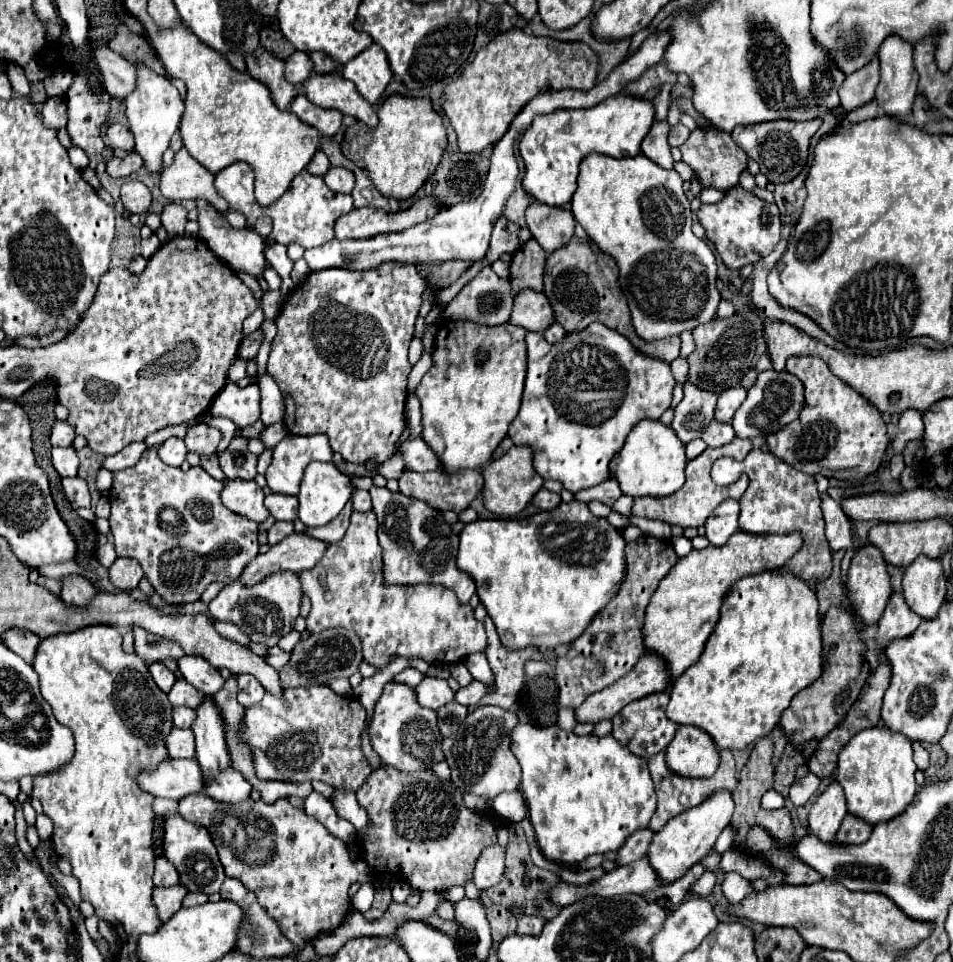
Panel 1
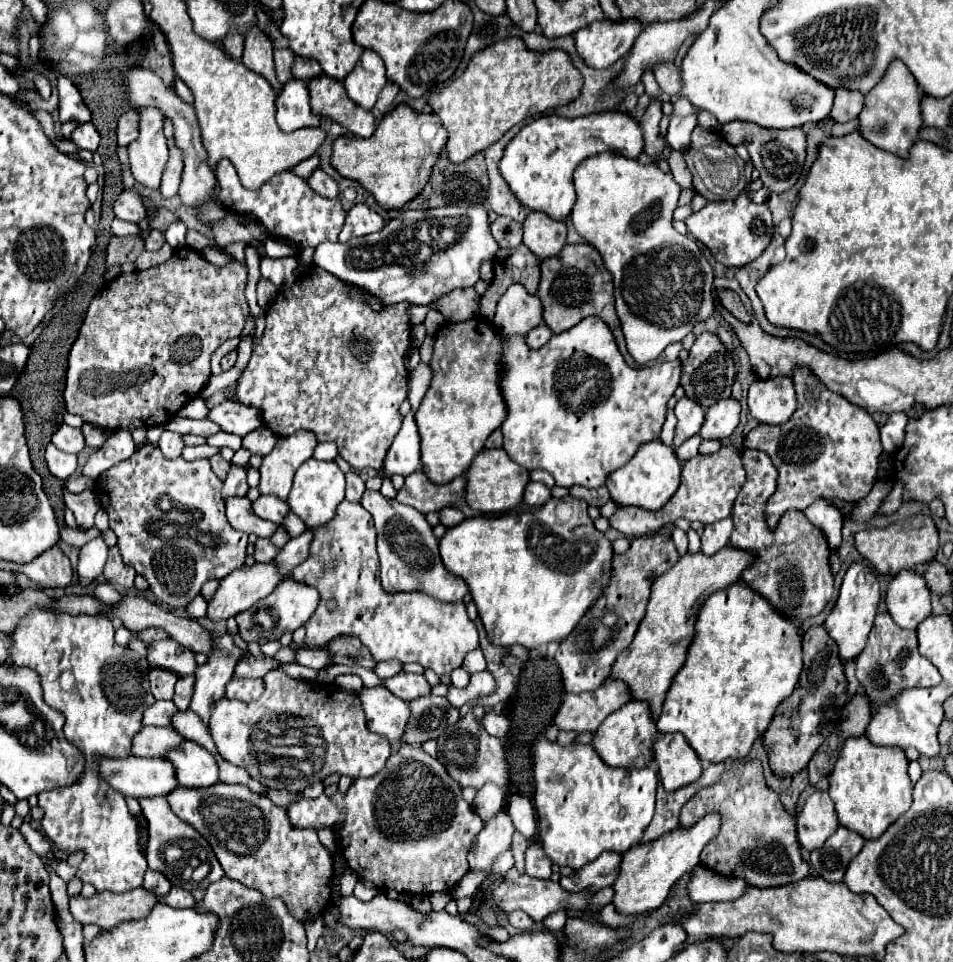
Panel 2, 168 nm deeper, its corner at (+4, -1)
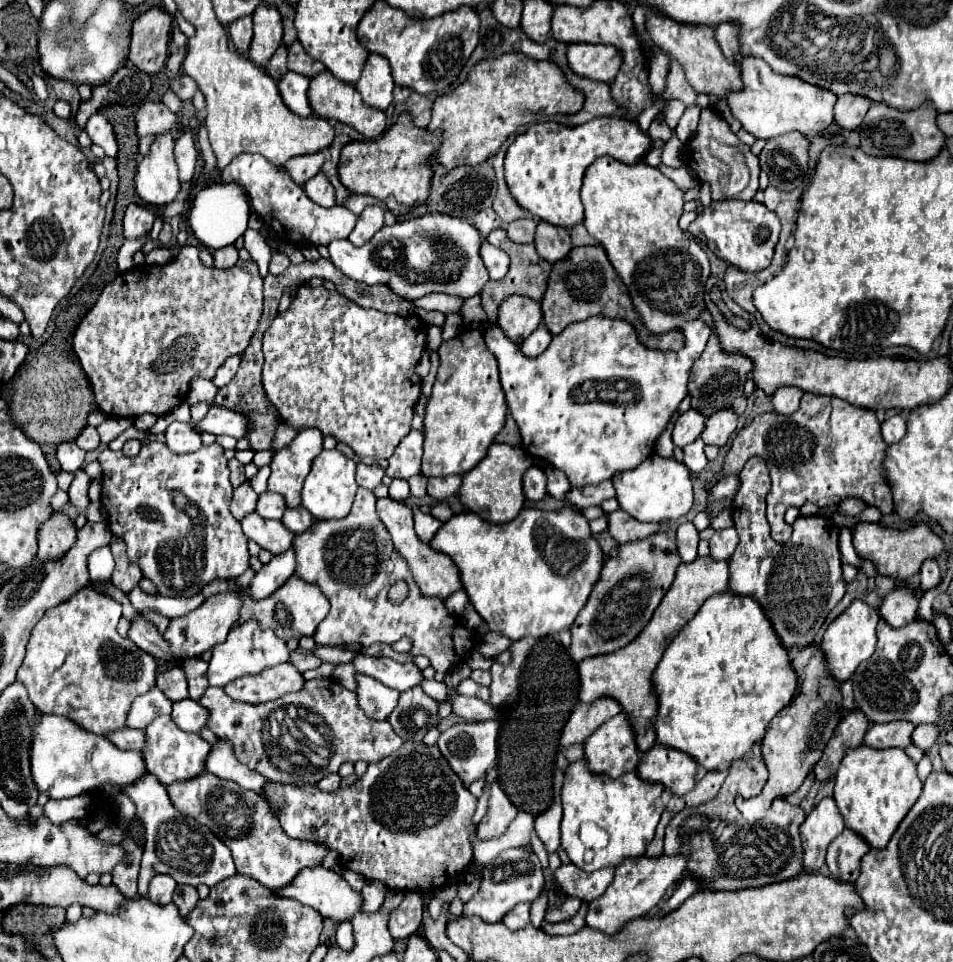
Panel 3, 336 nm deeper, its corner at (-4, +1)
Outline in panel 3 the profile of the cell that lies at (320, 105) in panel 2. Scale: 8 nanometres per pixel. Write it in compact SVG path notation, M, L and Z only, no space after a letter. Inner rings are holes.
M322 72L322 74L312 78L310 90L308 90L308 100L310 100L310 106L312 106L316 116L326 118L326 120L334 118L338 122L344 122L344 124L352 126L354 130L358 130L360 134L364 134L366 138L374 140L374 138L378 138L386 130L386 116L384 116L384 112L364 104L360 94L356 94L356 88L352 84L338 80L330 72Z

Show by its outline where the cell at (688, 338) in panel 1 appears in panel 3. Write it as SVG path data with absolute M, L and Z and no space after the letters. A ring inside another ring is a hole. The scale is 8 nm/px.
M592 316L584 322L576 322L572 326L568 326L568 330L564 330L560 336L554 336L550 346L536 358L530 358L526 354L520 352L518 344L514 344L512 340L508 340L508 336L498 328L498 326L490 326L484 334L486 338L486 346L488 350L496 356L498 360L498 366L500 366L500 382L502 382L502 390L506 394L506 402L508 402L508 408L510 408L510 414L512 418L516 420L516 426L520 430L520 436L522 436L522 446L526 448L528 454L536 456L536 458L544 458L548 460L554 468L562 470L570 482L570 486L592 486L592 484L600 484L604 480L610 480L616 472L624 472L624 470L632 470L636 468L644 458L648 458L652 452L654 452L654 442L656 438L660 436L660 432L666 428L666 422L668 418L672 416L672 412L678 408L678 404L682 402L682 398L688 394L688 372L690 372L690 366L700 358L700 354L704 352L706 348L706 342L708 342L708 336L712 334L712 328L702 322L702 320L696 320L696 322L688 322L688 326L684 326L684 336L686 336L686 344L682 350L678 350L676 354L658 354L658 350L648 350L646 346L642 346L636 338L636 332L634 328L628 324L628 322L620 322L620 320L612 320L612 318L604 318L604 316Z

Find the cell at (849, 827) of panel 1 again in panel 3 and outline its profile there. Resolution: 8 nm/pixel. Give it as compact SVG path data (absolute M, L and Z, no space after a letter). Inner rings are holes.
M844 830L828 846L826 864L836 880L854 882L860 874L860 858L870 850L868 842L852 830Z

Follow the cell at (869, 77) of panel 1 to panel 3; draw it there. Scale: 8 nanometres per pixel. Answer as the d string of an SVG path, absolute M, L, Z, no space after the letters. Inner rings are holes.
M842 94L834 106L834 118L844 130L856 130L872 102L856 94Z

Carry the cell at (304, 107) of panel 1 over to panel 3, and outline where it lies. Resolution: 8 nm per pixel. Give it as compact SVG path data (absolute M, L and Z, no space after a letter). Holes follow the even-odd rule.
M288 72L280 82L278 82L278 90L282 94L284 104L300 118L308 118L312 116L312 108L308 102L308 86L310 80L304 74L296 74L296 72Z

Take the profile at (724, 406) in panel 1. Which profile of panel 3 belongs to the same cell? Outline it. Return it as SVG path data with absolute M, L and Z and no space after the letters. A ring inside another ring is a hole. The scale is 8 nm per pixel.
M726 408L712 414L712 418L706 420L706 428L700 438L706 444L724 446L736 432L736 428L738 428L738 414L734 412L734 408Z

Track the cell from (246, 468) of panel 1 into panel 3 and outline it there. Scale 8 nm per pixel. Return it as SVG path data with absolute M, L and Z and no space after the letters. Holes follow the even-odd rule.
M248 480L242 482L238 488L234 488L234 498L232 498L232 504L230 504L230 510L232 510L234 518L240 520L240 518L244 518L244 514L252 512L254 506L256 506L256 500L258 500L258 496L252 490Z

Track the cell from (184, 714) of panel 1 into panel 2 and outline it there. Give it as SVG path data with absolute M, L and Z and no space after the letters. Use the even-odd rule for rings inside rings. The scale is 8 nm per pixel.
M166 700L154 702L152 708L144 710L144 716L142 716L144 726L168 726L176 710L178 708L172 702L166 702Z

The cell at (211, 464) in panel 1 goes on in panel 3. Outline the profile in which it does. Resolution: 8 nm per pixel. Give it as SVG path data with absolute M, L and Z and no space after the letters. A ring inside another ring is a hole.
M236 458L228 460L228 466L230 466L230 482L232 482L232 486L236 488L240 482L246 480L246 478L244 478L244 466L242 466Z

